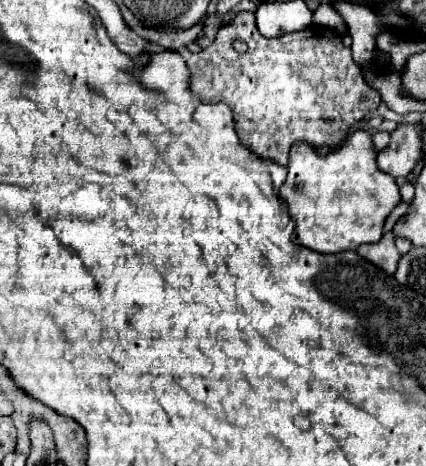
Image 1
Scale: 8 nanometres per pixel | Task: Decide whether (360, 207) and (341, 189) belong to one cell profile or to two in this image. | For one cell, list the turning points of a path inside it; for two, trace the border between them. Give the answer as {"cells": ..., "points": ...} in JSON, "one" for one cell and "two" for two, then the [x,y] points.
{"cells":"one","points":[[350,198]]}

